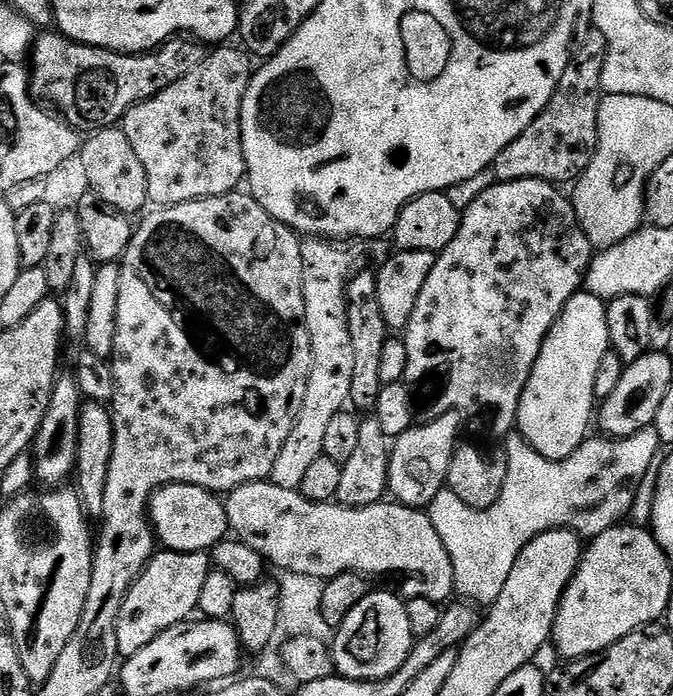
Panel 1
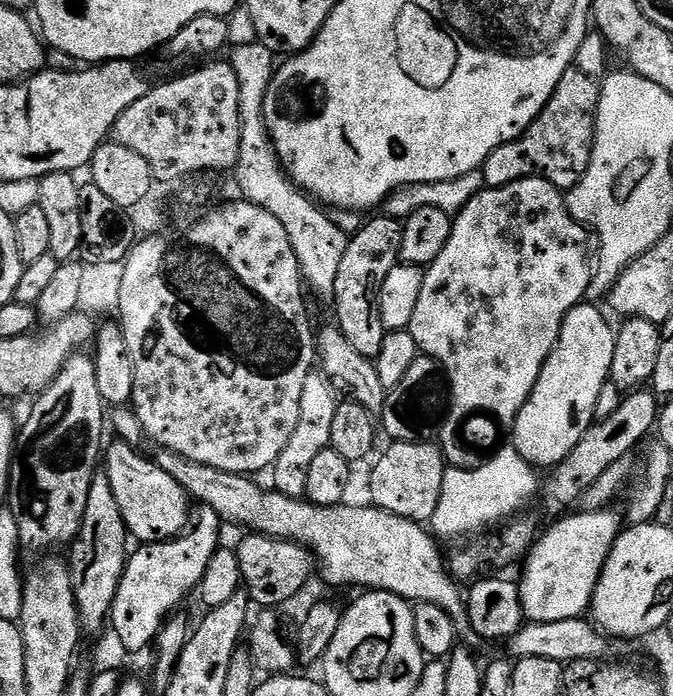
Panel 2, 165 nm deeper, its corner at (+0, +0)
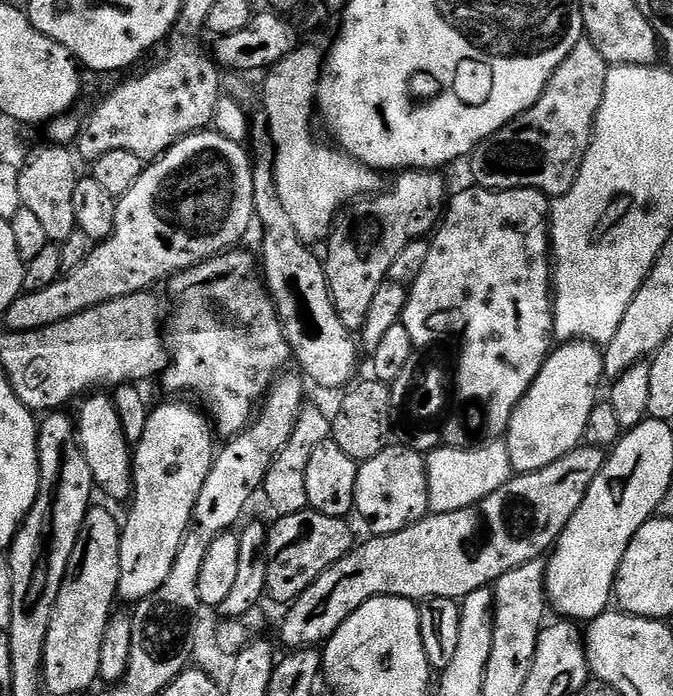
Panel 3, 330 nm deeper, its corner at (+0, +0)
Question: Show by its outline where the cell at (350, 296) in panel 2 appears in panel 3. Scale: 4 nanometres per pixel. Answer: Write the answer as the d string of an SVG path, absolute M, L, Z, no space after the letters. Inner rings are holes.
M436 170L401 171L392 184L392 192L384 190L357 199L337 212L326 241L326 271L332 301L348 329L363 329L370 302L374 302L378 286L388 279L397 252L401 252L409 240L427 237L437 227L446 208L444 180L440 175Z

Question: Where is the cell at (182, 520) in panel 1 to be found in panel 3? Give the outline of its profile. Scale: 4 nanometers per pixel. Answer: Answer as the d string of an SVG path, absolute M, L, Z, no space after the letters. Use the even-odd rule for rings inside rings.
M92 394L87 398L81 399L80 413L75 413L76 422L76 439L80 442L80 449L86 458L86 466L90 466L92 471L92 479L95 487L100 488L112 500L127 501L132 494L132 452L128 439L124 436L122 430L122 422L118 418L118 410L114 406L111 395L96 396L100 394Z

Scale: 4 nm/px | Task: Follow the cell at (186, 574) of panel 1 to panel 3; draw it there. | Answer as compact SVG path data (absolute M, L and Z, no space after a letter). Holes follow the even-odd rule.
M164 404L161 408L153 407L148 414L146 430L134 446L132 494L127 505L128 517L123 517L120 529L118 596L121 601L139 602L154 594L154 590L158 590L158 586L166 582L170 569L174 567L174 558L178 558L178 546L182 546L182 538L190 526L194 506L198 502L198 493L206 483L206 474L210 474L214 459L214 429L207 415L199 407L196 408L191 408L188 404Z

